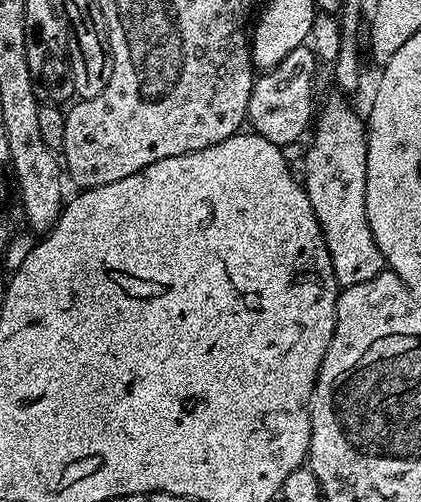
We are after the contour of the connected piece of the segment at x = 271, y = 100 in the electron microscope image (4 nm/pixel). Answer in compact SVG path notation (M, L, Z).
M302 46L291 50L283 62L277 67L262 71L254 79L251 90L251 102L247 106L247 124L258 136L267 138L267 142L278 146L293 144L301 135L308 133L311 128L311 121L315 116L315 104L313 108L313 79L317 76L317 56L309 49L309 46Z

